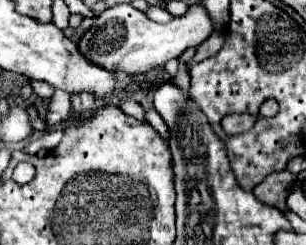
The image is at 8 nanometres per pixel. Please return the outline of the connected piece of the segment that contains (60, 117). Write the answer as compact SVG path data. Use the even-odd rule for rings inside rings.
M57 90L57 92L51 96L45 122L47 122L49 126L51 126L51 124L59 124L59 122L67 120L69 112L71 112L71 96L65 94L63 90Z

